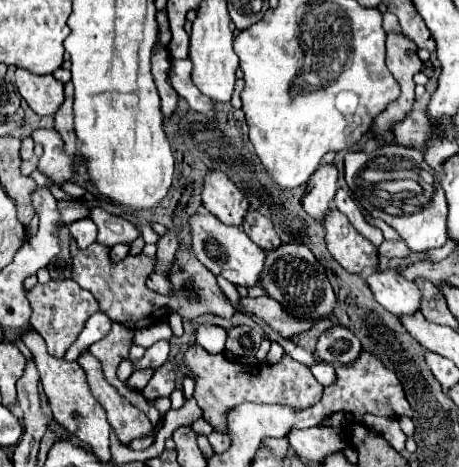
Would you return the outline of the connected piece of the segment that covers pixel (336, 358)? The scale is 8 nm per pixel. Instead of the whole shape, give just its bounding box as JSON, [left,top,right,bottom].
[317,325,361,365]

